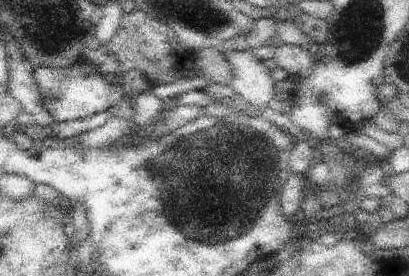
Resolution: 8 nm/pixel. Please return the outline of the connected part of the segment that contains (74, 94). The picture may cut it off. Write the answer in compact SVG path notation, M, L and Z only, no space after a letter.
M83 59L67 69L41 66L36 67L34 72L38 88L43 94L43 105L56 123L88 118L92 114L105 111L110 106L118 106L126 93L121 86L109 83L105 74L92 69L91 65Z

